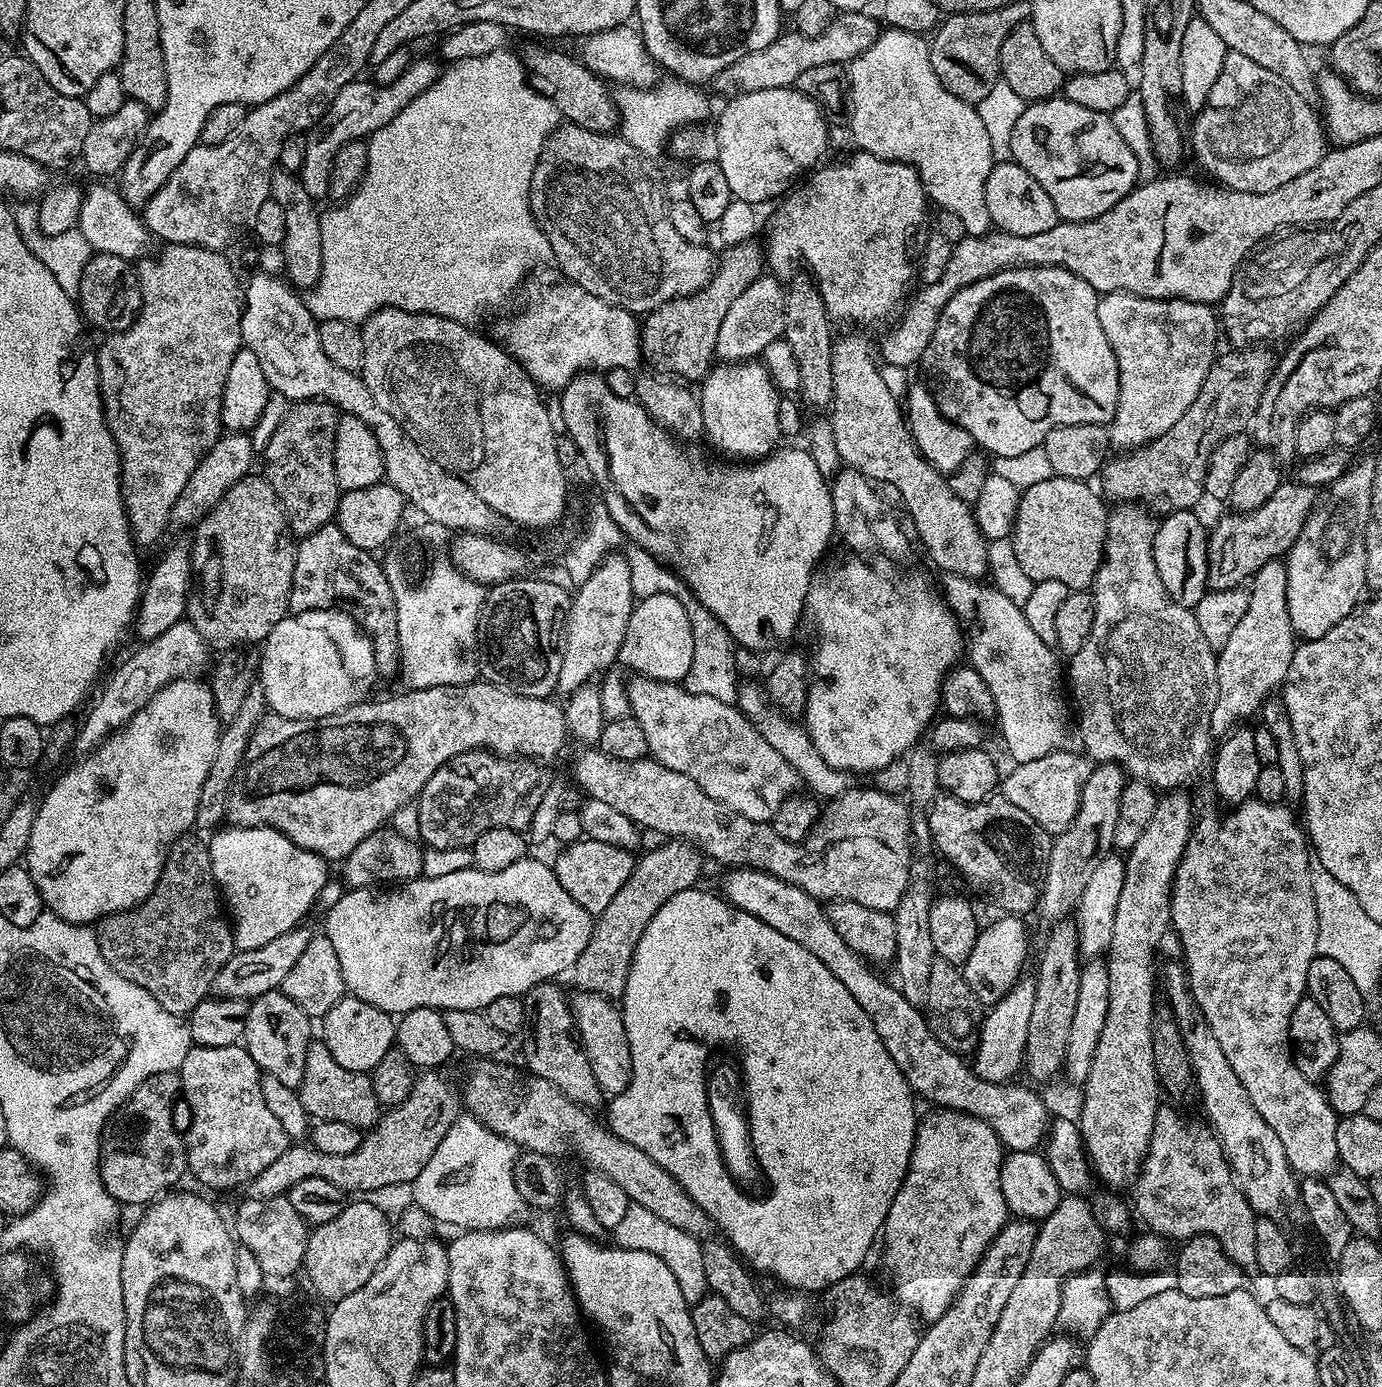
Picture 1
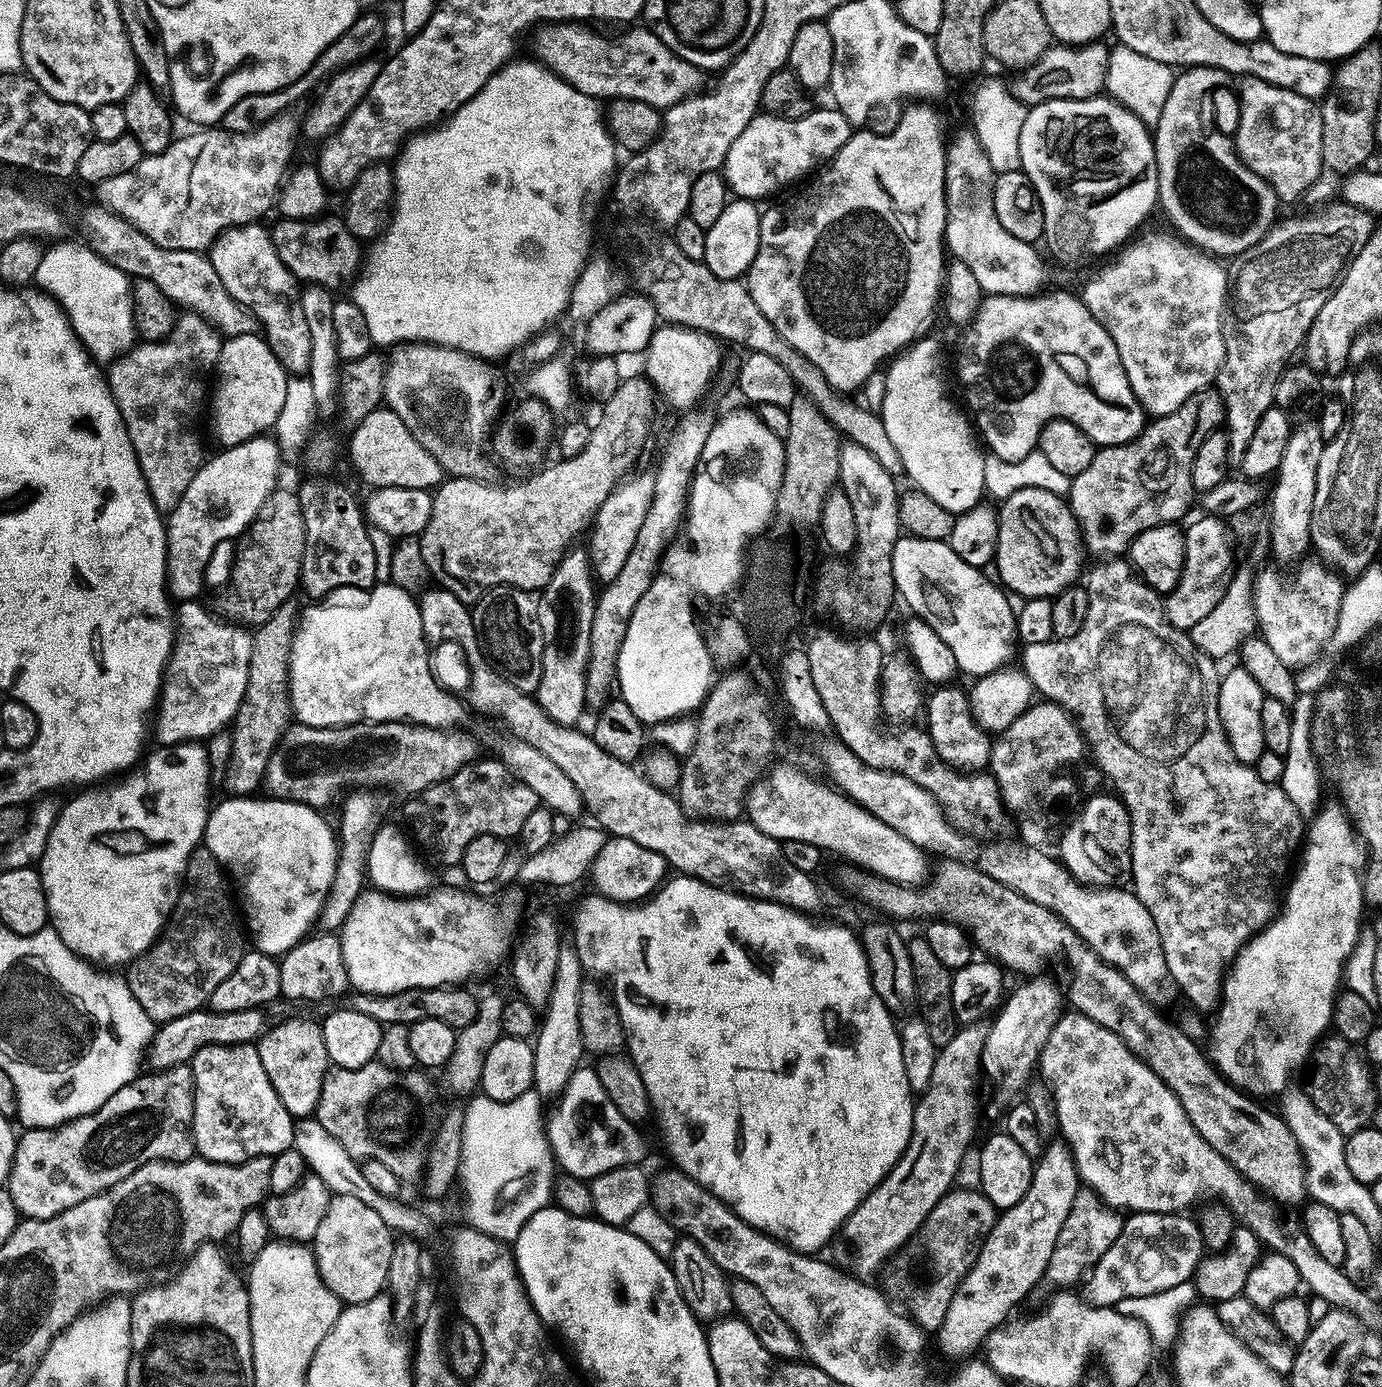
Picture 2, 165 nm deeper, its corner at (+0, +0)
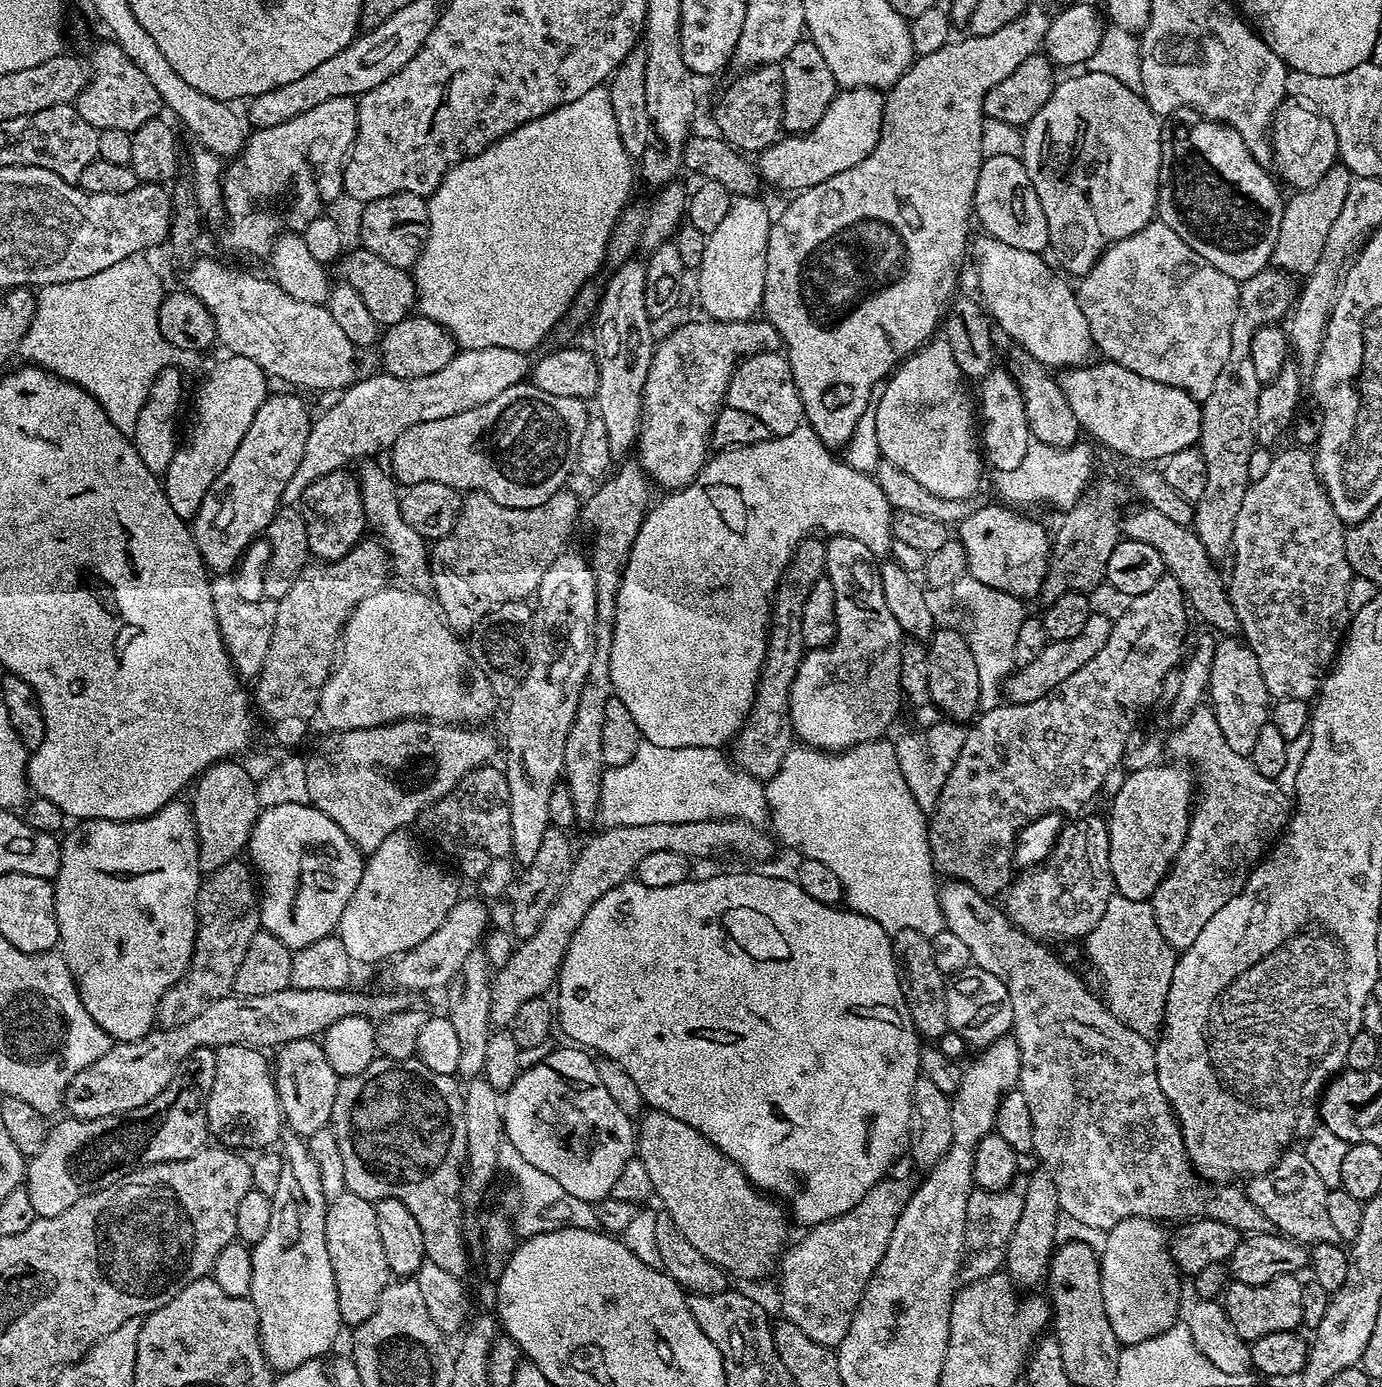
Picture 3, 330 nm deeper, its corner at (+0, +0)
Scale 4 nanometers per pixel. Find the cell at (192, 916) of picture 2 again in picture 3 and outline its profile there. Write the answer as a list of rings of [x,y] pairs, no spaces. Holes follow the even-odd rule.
[[[237,858],[231,860],[222,866],[221,868],[216,868],[214,871],[207,873],[203,877],[200,893],[196,899],[196,914],[198,917],[198,923],[196,925],[196,949],[192,951],[192,962],[188,966],[188,971],[184,973],[184,977],[176,983],[170,990],[166,990],[166,994],[160,996],[160,1001],[156,1007],[156,1024],[161,1028],[173,1028],[174,1026],[186,1026],[186,1022],[192,1021],[194,1018],[198,1018],[198,1014],[202,1014],[202,1010],[206,1010],[206,1006],[210,1006],[210,1002],[218,1002],[218,998],[229,995],[234,989],[234,978],[238,974],[238,966],[242,966],[242,958],[246,958],[246,950],[250,950],[250,942],[256,936],[256,933],[261,931],[260,922],[260,901],[258,899],[258,888],[254,883],[252,885],[252,878],[254,882],[254,872],[247,863],[243,864],[243,859]]]

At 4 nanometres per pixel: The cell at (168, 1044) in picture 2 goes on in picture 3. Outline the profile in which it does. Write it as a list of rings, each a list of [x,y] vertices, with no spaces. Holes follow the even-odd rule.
[[[289,986],[286,990],[278,990],[278,994],[266,994],[265,996],[237,996],[229,994],[218,998],[218,1002],[210,1002],[210,1006],[206,1006],[206,1010],[202,1010],[202,1014],[198,1014],[198,1018],[186,1022],[186,1026],[174,1026],[173,1028],[157,1027],[151,1032],[147,1032],[142,1038],[137,1040],[125,1040],[123,1042],[113,1043],[110,1050],[106,1050],[106,1054],[102,1054],[102,1058],[98,1058],[98,1062],[94,1062],[90,1066],[86,1066],[86,1070],[82,1070],[68,1084],[68,1089],[64,1092],[62,1101],[63,1107],[68,1108],[67,1115],[77,1120],[93,1120],[94,1118],[106,1118],[107,1116],[121,1116],[130,1110],[138,1110],[138,1106],[146,1106],[146,1102],[150,1102],[154,1098],[158,1098],[158,1094],[162,1094],[162,1090],[166,1090],[166,1086],[170,1082],[170,1078],[174,1078],[174,1074],[178,1070],[178,1066],[182,1062],[182,1058],[186,1058],[186,1054],[194,1054],[194,1050],[199,1048],[218,1049],[222,1046],[246,1046],[247,1048],[259,1048],[261,1050],[279,1049],[281,1044],[289,1044],[295,1040],[306,1040],[309,1038],[319,1037],[330,1026],[334,1026],[334,1022],[338,1022],[342,1018],[354,1018],[361,1016],[373,1022],[379,1022],[390,1018],[390,1014],[398,1014],[402,1010],[413,1007],[414,996],[411,991],[391,990],[392,992],[352,992],[351,987],[339,988],[338,990],[298,990]]]

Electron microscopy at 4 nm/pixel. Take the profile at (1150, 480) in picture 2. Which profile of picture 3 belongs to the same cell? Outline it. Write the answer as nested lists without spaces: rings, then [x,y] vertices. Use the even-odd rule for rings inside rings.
[[[1098,480],[1084,492],[1072,509],[1063,513],[1064,521],[1051,537],[1048,573],[1042,589],[1045,605],[1054,602],[1056,596],[1067,592],[1088,594],[1091,588],[1105,583],[1110,554],[1122,539],[1120,507],[1127,502],[1129,489],[1124,489],[1116,480]]]

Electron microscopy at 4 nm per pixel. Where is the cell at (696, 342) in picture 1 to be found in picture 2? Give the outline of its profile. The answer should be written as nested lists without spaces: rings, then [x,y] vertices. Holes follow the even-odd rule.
[[[637,376],[621,379],[618,390],[614,390],[614,398],[603,401],[604,413],[597,424],[591,425],[592,433],[586,448],[577,457],[569,460],[560,458],[557,464],[541,467],[535,474],[529,475],[532,477],[525,484],[487,484],[484,478],[453,476],[435,489],[430,522],[418,536],[418,556],[432,571],[437,585],[455,592],[462,601],[489,588],[507,586],[543,590],[547,586],[556,565],[573,547],[572,539],[593,523],[602,502],[606,502],[617,484],[637,467],[636,459],[648,444],[648,431],[652,428],[651,420],[658,397],[651,383]]]

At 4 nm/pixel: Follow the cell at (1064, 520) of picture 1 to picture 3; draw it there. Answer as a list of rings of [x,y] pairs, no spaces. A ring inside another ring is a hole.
[[[1001,503],[986,504],[982,508],[973,507],[968,516],[959,522],[958,539],[964,548],[964,557],[968,563],[967,575],[977,579],[978,582],[992,587],[1006,595],[1028,598],[1035,592],[1039,593],[1044,586],[1044,579],[1048,573],[1048,557],[1050,555],[1050,532],[1047,532],[1036,520],[1023,516],[1023,511],[1015,510]]]

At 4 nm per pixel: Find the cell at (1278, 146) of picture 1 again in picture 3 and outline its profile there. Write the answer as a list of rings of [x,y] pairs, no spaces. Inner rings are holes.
[[[1295,102],[1281,104],[1270,125],[1270,143],[1274,157],[1275,171],[1284,175],[1285,185],[1293,184],[1293,189],[1309,188],[1322,182],[1326,170],[1338,163],[1340,139],[1334,134],[1334,126],[1326,122],[1314,110],[1306,110]]]

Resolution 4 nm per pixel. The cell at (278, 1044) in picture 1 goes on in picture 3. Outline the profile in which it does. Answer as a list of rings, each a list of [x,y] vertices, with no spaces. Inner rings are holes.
[[[316,1038],[295,1040],[289,1044],[281,1044],[275,1056],[276,1093],[280,1099],[280,1110],[284,1113],[285,1125],[301,1138],[329,1127],[334,1110],[334,1094],[338,1094],[340,1077],[334,1066],[330,1066],[330,1058],[326,1058],[323,1043]]]

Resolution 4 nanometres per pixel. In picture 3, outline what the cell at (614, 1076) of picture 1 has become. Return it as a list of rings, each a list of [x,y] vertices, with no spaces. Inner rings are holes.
[[[655,1110],[645,1111],[639,1117],[638,1123],[640,1123],[640,1129],[635,1129],[634,1132],[634,1148],[638,1153],[638,1159],[646,1165],[646,1170],[650,1174],[650,1182],[652,1183],[655,1199],[657,1201],[660,1199],[664,1203],[661,1204],[663,1211],[668,1212],[670,1218],[674,1218],[674,1226],[678,1226],[678,1230],[682,1230],[682,1234],[686,1234],[686,1242],[690,1242],[690,1246],[694,1246],[694,1250],[698,1250],[698,1254],[710,1258],[710,1262],[714,1262],[718,1267],[723,1268],[729,1277],[736,1279],[737,1276],[740,1280],[760,1280],[771,1268],[773,1271],[777,1267],[786,1245],[789,1243],[788,1220],[790,1224],[790,1216],[786,1211],[785,1205],[779,1199],[765,1194],[759,1188],[755,1188],[746,1178],[744,1171],[733,1160],[729,1160],[726,1154],[722,1154],[722,1150],[718,1150],[718,1146],[714,1146],[714,1142],[710,1142],[701,1132],[694,1130],[694,1126],[686,1126],[686,1122],[678,1122],[678,1118],[674,1118],[668,1112]]]

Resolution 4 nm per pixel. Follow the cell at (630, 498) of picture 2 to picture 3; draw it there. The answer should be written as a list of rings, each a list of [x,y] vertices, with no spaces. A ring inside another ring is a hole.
[[[709,318],[680,324],[664,341],[655,345],[655,352],[646,375],[643,416],[640,420],[638,463],[653,481],[665,484],[665,489],[687,488],[709,459],[712,427],[716,415],[725,407],[728,387],[736,373],[738,361],[745,356],[765,351],[766,346],[780,344],[778,330],[769,320],[753,318],[744,321],[718,321]]]

